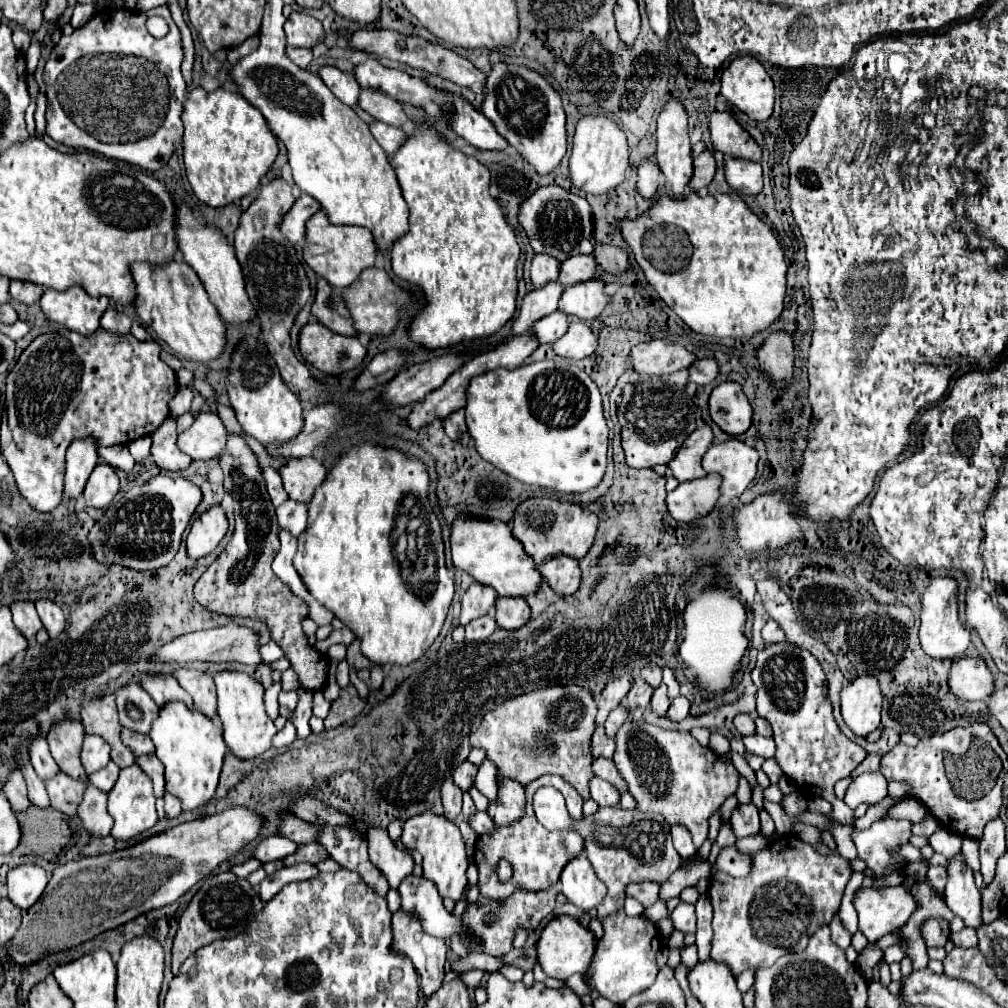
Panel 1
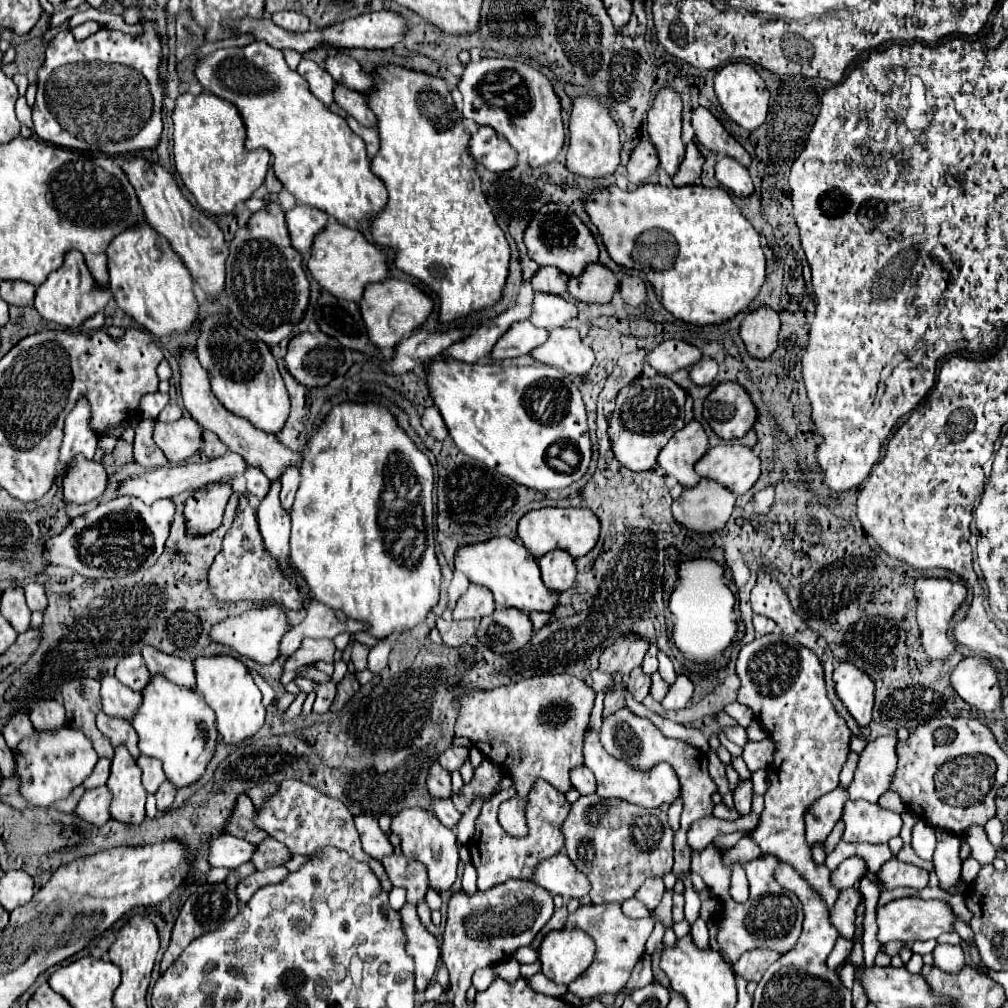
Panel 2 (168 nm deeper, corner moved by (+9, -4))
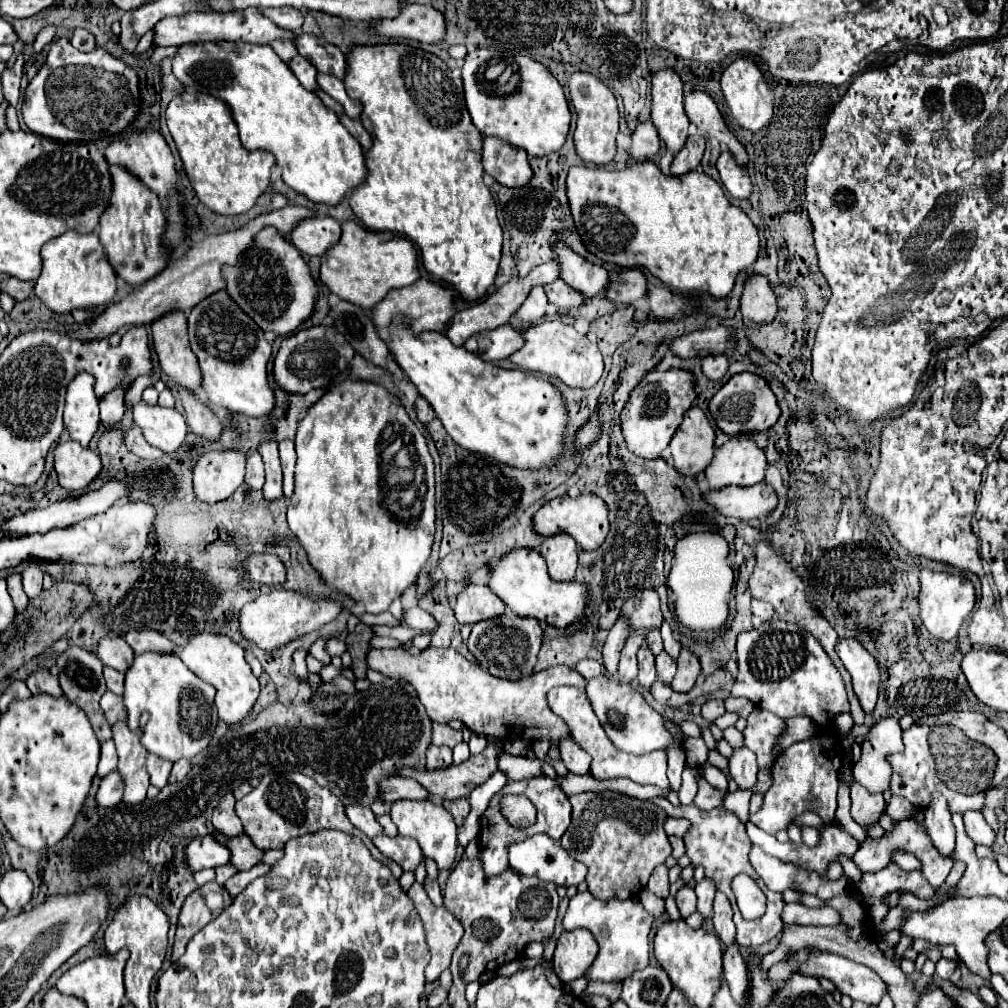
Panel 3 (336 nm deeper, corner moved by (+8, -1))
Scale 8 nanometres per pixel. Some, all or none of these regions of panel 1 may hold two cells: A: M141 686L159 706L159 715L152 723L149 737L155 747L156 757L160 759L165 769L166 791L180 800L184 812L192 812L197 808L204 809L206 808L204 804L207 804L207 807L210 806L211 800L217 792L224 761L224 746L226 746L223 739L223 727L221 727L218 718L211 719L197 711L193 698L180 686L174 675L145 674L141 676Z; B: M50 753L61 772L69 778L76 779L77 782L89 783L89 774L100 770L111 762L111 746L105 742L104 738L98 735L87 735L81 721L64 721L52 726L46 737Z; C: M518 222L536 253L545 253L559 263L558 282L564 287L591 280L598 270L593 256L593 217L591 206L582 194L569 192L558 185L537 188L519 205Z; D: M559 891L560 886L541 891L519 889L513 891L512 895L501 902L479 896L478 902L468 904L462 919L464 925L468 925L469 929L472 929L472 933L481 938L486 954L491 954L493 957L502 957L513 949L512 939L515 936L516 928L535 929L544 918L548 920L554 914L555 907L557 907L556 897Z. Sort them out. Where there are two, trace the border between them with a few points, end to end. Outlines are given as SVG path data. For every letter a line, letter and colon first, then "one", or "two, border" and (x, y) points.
A: two, border (159, 707), (172, 700), (177, 700), (182, 701), (192, 710), (195, 710)
B: two, border (86, 734), (82, 741), (80, 761), (88, 774)
C: two, border (592, 254), (575, 253), (558, 262)
D: one

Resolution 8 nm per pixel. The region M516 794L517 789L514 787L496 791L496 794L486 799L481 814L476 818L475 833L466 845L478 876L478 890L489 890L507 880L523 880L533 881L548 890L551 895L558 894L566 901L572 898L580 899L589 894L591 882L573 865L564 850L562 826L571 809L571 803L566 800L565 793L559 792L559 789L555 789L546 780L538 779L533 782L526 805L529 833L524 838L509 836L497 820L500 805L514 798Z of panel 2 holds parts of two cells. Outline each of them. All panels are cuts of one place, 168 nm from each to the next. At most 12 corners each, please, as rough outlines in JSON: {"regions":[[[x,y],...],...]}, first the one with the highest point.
{"regions":[[[533,782],[529,833],[497,820],[514,787],[486,799],[466,845],[478,890],[531,881],[539,861],[564,850],[565,793]],[[565,850],[539,861],[531,881],[566,901],[591,882]]]}

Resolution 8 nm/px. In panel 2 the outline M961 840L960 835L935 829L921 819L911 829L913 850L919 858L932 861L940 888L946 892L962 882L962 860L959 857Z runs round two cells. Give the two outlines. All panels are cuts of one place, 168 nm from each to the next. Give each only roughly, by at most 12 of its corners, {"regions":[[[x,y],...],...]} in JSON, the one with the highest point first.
{"regions":[[[920,819],[910,843],[919,858],[932,861],[936,829]],[[936,829],[932,863],[940,888],[961,884],[962,837]]]}

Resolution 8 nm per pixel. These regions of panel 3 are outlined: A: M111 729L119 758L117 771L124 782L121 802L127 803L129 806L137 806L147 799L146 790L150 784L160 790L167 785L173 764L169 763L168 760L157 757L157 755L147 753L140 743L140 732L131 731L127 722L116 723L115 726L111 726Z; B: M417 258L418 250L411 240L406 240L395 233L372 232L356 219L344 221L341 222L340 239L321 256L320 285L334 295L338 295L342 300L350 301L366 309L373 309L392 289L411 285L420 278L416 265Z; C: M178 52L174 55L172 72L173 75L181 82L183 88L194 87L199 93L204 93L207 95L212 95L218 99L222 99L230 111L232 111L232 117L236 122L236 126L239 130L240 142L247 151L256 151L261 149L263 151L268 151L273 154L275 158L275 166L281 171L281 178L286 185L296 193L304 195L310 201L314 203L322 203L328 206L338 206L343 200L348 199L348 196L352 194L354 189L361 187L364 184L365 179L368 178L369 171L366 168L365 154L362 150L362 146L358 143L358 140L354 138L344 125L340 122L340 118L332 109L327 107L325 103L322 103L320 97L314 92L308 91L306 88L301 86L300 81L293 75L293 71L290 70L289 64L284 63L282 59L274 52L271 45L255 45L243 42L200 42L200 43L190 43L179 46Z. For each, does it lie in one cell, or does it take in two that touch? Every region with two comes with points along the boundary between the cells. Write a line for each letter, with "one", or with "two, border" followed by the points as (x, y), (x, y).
A: two, border (147, 753), (144, 766), (148, 780), (151, 783)
B: one
C: one

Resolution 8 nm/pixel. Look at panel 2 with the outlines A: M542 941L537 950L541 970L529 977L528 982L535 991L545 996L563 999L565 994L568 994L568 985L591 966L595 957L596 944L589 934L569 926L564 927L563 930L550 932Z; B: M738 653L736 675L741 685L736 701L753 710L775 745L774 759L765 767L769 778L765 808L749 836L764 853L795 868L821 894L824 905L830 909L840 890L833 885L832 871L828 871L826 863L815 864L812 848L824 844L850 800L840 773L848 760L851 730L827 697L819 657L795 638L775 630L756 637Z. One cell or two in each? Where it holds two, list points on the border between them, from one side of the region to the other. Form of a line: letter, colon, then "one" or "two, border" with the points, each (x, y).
A: two, border (540, 972), (542, 971), (557, 984), (567, 985)
B: two, border (841, 784), (838, 784), (822, 795), (804, 813), (804, 839), (811, 849)

